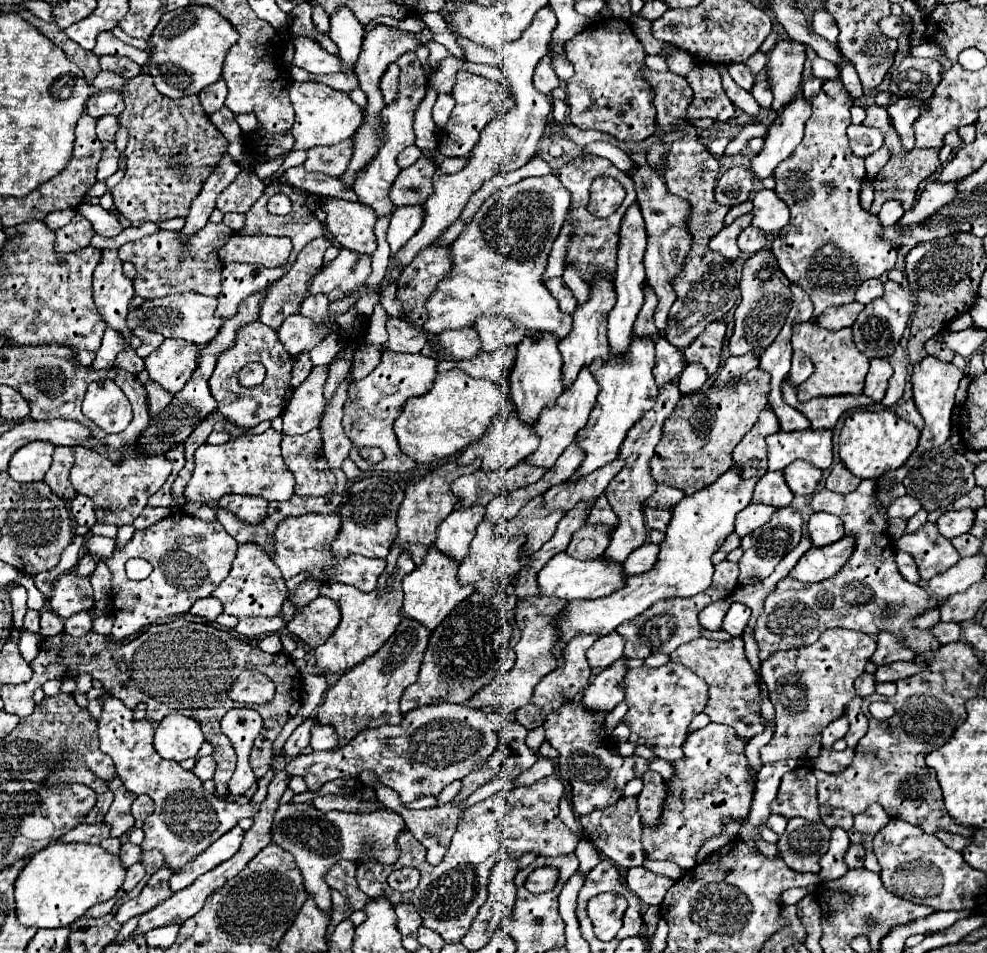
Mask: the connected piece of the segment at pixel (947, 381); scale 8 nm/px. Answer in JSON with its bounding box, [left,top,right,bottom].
[913,356,963,452]

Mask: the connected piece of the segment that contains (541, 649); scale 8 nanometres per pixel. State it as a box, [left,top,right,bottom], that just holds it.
[469,596,565,706]

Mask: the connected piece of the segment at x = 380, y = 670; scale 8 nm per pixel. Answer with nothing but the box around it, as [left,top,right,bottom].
[317,620,433,746]

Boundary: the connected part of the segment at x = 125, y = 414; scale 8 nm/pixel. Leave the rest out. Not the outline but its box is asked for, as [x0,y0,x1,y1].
[83,380,133,434]

